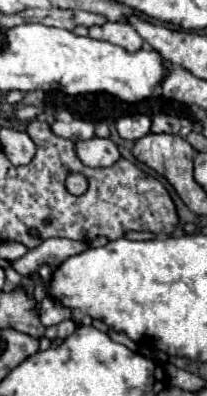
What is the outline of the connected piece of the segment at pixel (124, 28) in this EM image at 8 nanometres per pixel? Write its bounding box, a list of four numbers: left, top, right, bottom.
[89,21,143,51]

